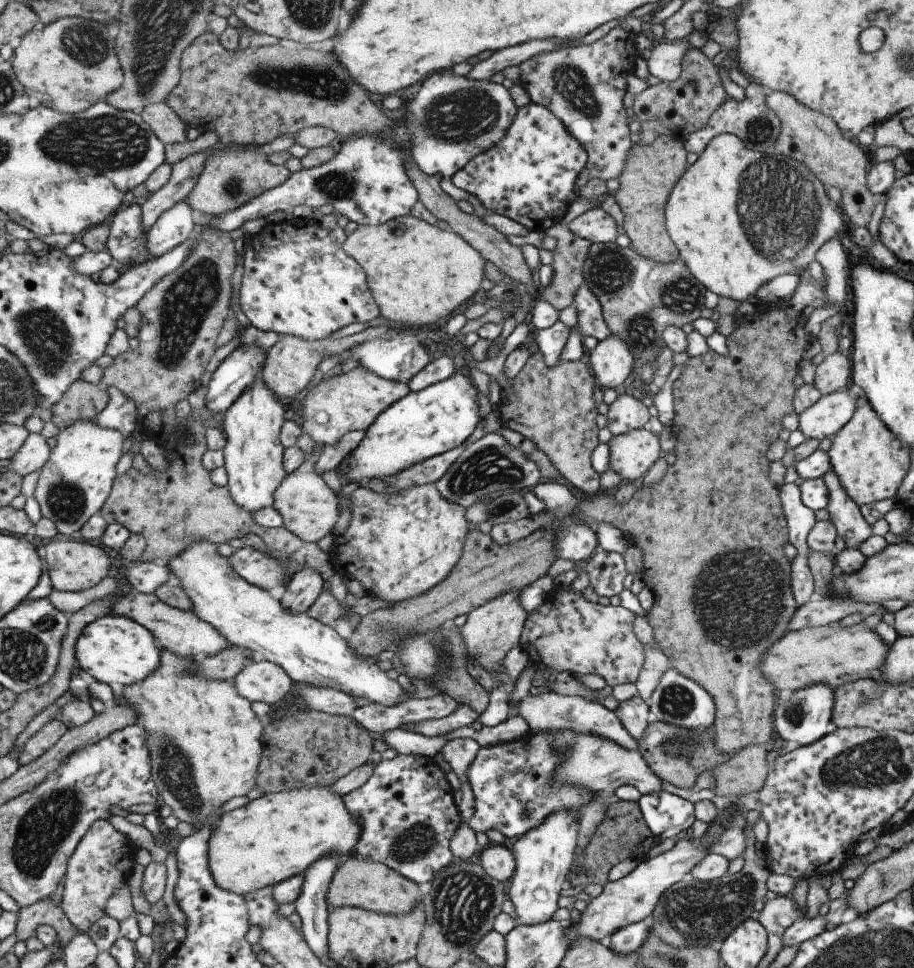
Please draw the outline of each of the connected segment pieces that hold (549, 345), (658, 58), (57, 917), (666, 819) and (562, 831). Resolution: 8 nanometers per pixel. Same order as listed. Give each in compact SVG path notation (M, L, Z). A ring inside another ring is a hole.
M557 320L549 328L530 332L529 336L532 338L533 347L538 348L544 355L545 366L554 366L558 361L559 354L567 342L569 330L569 327Z
M685 38L679 42L661 40L655 43L645 56L651 78L656 82L673 82L680 75L680 60L690 48Z
M53 895L31 906L22 907L19 911L20 921L16 928L17 941L27 940L29 936L33 936L35 928L43 924L50 924L55 928L64 946L67 946L77 933L81 933L72 925L63 908L55 904Z
M663 789L640 794L637 804L646 827L660 839L679 834L695 819L691 802Z
M571 811L552 812L540 825L524 832L524 835L517 837L513 851L516 856L517 866L511 882L509 882L509 898L515 906L514 916L518 924L532 925L533 923L543 923L555 912L559 890L565 888L569 870L573 866L573 858L577 846L578 830L580 821L575 813Z

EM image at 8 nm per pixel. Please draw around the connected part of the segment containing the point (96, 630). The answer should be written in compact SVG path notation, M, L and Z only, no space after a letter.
M107 614L83 629L76 644L76 661L82 673L90 680L124 687L147 678L160 665L161 646L155 635L132 618Z

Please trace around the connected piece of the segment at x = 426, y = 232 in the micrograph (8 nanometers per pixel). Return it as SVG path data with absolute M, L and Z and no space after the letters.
M415 216L399 217L382 225L360 225L344 242L349 256L357 259L368 275L368 285L372 289L380 314L386 320L402 324L403 329L416 329L425 324L434 324L441 318L451 316L461 304L469 302L481 288L486 278L486 260L470 242L455 231L441 230Z

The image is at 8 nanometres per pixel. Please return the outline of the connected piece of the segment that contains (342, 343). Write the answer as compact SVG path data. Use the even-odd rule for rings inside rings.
M382 325L365 328L347 337L323 341L307 341L305 338L282 334L276 345L268 352L268 359L264 364L263 380L268 382L281 400L291 405L306 393L310 385L313 385L315 372L320 368L324 358L334 354L347 355L349 350L355 346L376 339L386 332L387 329Z

